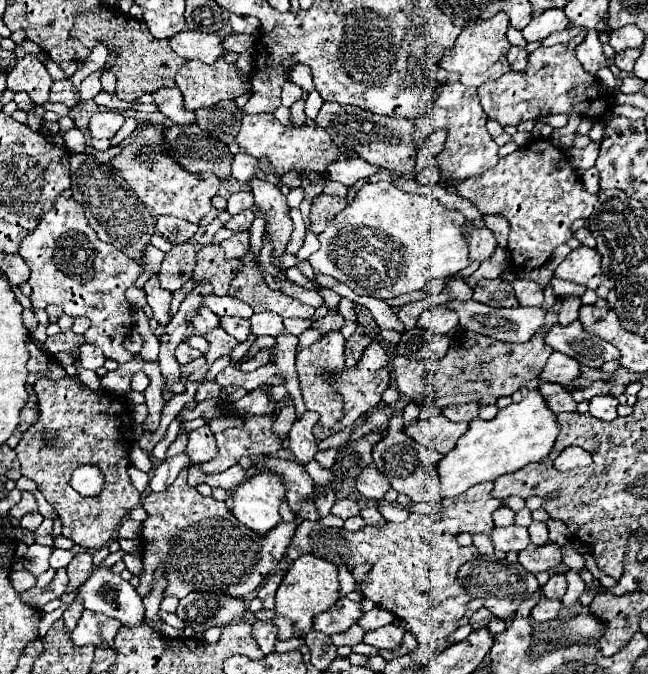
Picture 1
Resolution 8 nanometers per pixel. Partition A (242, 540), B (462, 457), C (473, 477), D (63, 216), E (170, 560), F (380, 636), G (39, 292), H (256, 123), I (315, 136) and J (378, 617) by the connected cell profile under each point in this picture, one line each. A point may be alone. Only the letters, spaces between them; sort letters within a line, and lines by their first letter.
A E
B C
D G
F
H I
J

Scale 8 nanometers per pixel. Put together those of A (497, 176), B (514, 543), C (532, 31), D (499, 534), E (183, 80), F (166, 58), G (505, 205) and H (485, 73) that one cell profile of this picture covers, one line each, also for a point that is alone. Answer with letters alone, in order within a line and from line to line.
A G
B D
C
E
F
H

